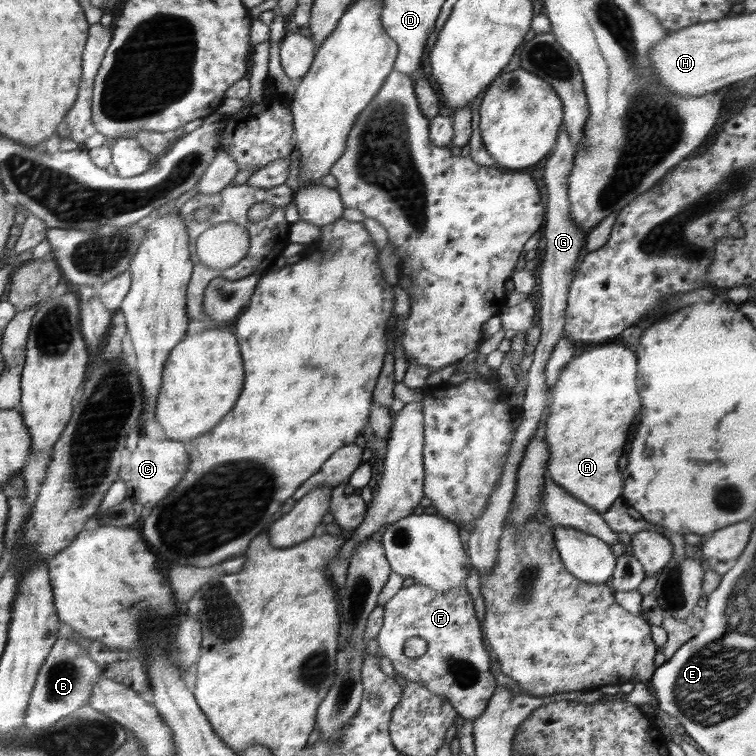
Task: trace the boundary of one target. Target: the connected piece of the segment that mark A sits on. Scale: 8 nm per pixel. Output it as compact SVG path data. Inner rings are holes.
M622 344L597 345L580 356L575 356L566 368L562 369L561 380L550 392L549 416L545 421L546 444L550 446L550 462L548 474L560 486L566 486L574 498L581 500L604 514L612 508L622 490L622 476L618 472L618 460L624 452L626 432L634 422L634 414L638 414L640 398L636 390L636 356L634 349L628 350Z

